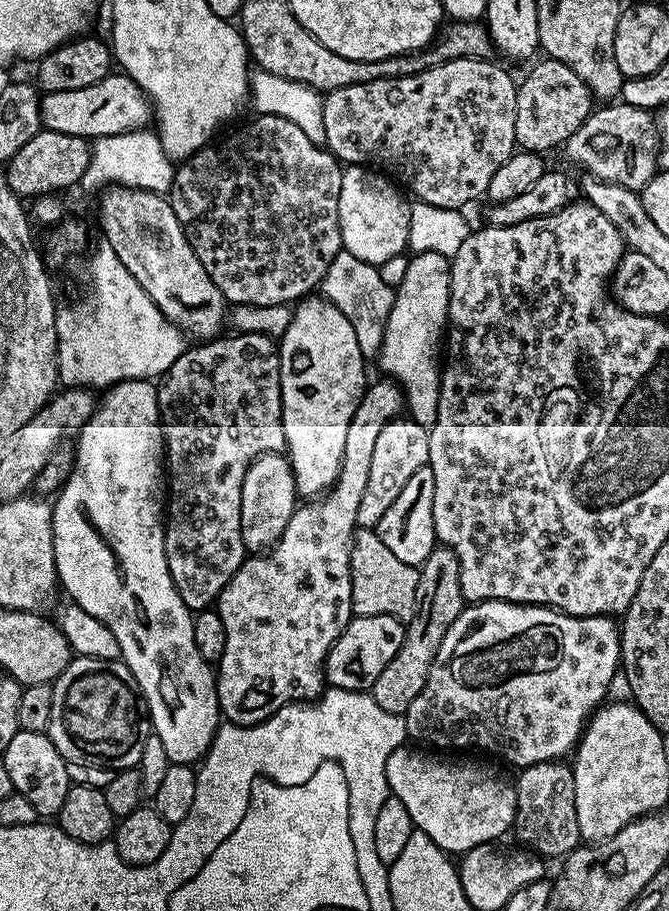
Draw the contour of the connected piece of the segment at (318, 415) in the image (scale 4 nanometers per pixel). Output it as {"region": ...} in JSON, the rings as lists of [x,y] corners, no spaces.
{"region":[[[320,294],[309,295],[292,308],[290,322],[278,340],[278,351],[286,455],[292,463],[297,493],[304,498],[316,498],[327,492],[338,478],[338,470],[342,466],[342,449],[346,447],[346,430],[350,427],[350,418],[354,418],[354,410],[358,410],[358,402],[366,387],[366,358],[358,346],[354,326],[350,326],[350,318],[346,318],[338,306]]]}

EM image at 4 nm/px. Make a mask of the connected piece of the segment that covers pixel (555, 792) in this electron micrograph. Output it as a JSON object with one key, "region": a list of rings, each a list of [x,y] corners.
{"region":[[[547,760],[541,764],[531,764],[530,767],[523,769],[519,773],[520,777],[515,777],[514,783],[517,794],[517,808],[516,808],[516,820],[514,825],[514,835],[521,840],[525,849],[531,850],[533,853],[539,854],[541,857],[549,858],[548,856],[557,856],[557,858],[563,858],[568,853],[575,850],[575,848],[581,847],[582,841],[580,839],[580,831],[578,830],[578,809],[574,806],[574,774],[571,767],[567,763],[557,762],[554,760]]]}

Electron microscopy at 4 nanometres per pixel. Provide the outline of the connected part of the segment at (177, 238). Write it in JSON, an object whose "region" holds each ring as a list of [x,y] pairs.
{"region":[[[123,186],[109,187],[100,198],[102,239],[114,246],[122,266],[134,274],[138,286],[150,294],[158,310],[175,328],[189,337],[197,336],[197,341],[219,337],[220,327],[226,324],[226,301],[210,274],[206,274],[206,266],[198,262],[198,254],[194,254],[174,214],[171,199],[159,192]]]}

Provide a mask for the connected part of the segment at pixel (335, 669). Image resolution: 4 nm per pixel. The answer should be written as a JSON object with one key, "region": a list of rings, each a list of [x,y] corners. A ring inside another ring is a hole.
{"region":[[[353,615],[351,622],[342,630],[338,642],[324,659],[324,679],[331,687],[350,690],[351,692],[368,692],[374,682],[378,682],[378,674],[386,670],[390,658],[398,654],[398,646],[402,646],[405,625],[393,616],[358,616]]]}

